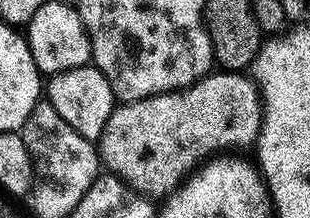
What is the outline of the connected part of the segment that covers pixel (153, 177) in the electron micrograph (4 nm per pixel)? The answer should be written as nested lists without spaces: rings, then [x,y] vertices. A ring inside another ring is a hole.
[[[210,73],[182,91],[114,106],[99,140],[102,164],[141,195],[165,197],[176,191],[198,164],[220,152],[220,147],[256,144],[263,104],[254,80],[241,73],[217,74],[221,75]]]

